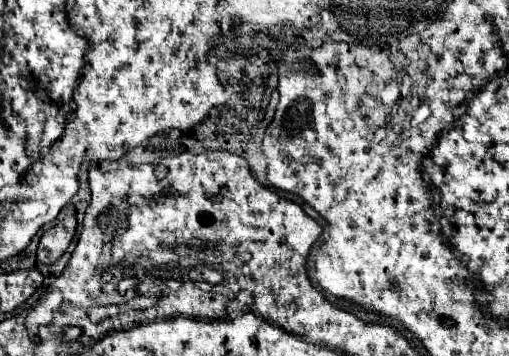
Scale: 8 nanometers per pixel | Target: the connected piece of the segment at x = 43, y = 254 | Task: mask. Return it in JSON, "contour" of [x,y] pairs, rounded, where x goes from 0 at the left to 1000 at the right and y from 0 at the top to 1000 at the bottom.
{"contour":[[[128,607],[120,624],[100,635],[96,646],[84,652],[73,697],[73,730],[84,742],[104,742],[136,691],[136,680],[147,663],[147,612]]]}

